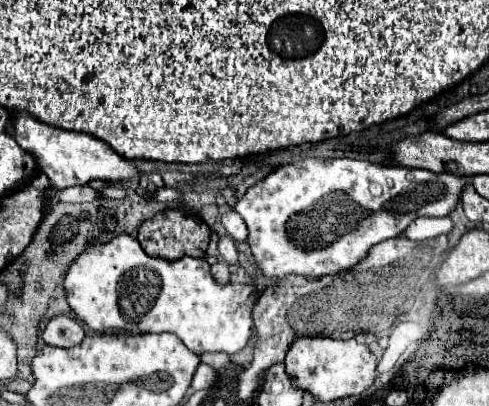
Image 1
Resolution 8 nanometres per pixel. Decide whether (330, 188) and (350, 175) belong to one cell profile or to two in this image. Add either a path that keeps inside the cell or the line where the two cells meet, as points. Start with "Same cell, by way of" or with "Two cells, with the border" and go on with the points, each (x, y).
Same cell, by way of (340, 184)

